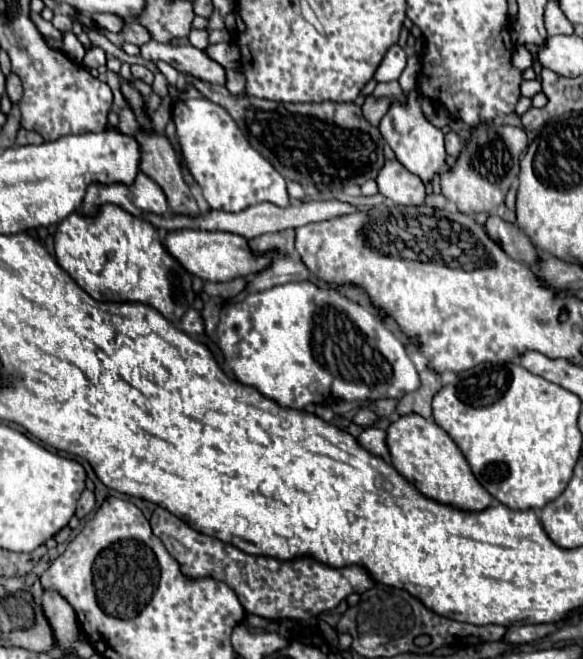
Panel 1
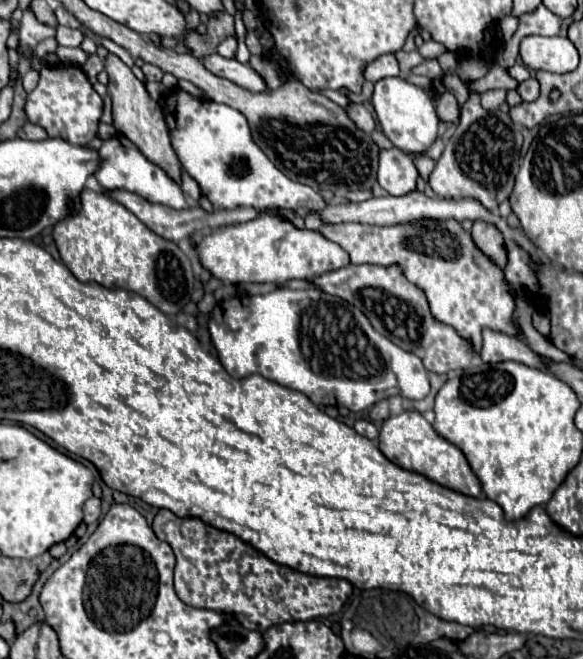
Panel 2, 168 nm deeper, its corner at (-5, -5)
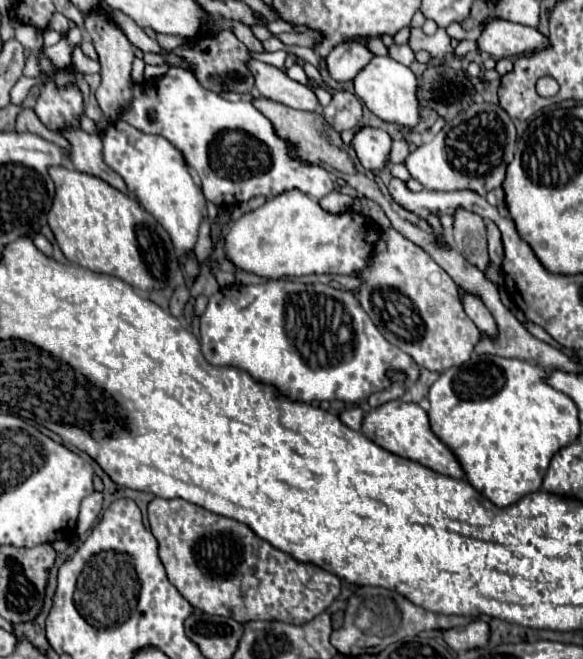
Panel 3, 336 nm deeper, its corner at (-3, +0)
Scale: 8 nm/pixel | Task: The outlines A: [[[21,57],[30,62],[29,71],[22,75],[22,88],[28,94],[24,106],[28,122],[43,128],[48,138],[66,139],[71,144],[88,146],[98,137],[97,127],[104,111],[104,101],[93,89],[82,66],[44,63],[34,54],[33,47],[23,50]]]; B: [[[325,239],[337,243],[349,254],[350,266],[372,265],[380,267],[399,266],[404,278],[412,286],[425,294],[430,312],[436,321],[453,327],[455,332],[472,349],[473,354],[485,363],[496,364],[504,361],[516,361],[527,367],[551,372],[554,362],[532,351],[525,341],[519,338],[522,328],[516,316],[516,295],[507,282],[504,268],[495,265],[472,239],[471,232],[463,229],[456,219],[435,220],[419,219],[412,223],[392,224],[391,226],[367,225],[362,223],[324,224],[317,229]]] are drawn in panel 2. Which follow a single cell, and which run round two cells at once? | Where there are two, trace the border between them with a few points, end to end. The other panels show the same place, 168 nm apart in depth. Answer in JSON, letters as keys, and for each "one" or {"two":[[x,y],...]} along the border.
{"A":{"two":[[30,69],[36,72],[38,81],[28,94]]},"B":{"two":[[518,338],[495,330],[485,329],[481,333],[482,345],[478,358]]}}

